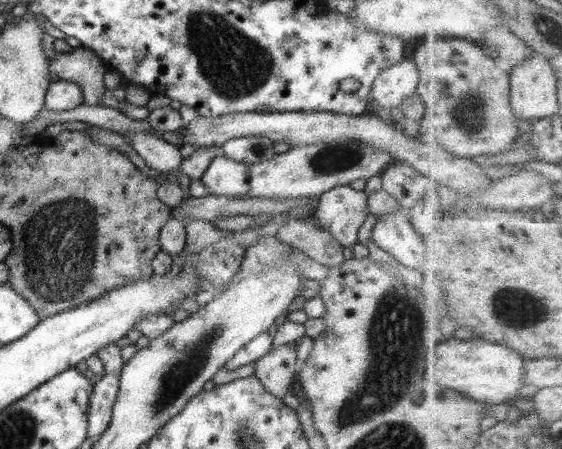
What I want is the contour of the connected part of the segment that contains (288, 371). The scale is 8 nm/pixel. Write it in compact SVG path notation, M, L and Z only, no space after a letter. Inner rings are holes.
M291 344L282 345L278 349L271 349L264 357L252 361L254 364L254 376L258 378L264 387L272 395L282 399L286 393L290 393L290 387L298 373L298 361L296 351Z

